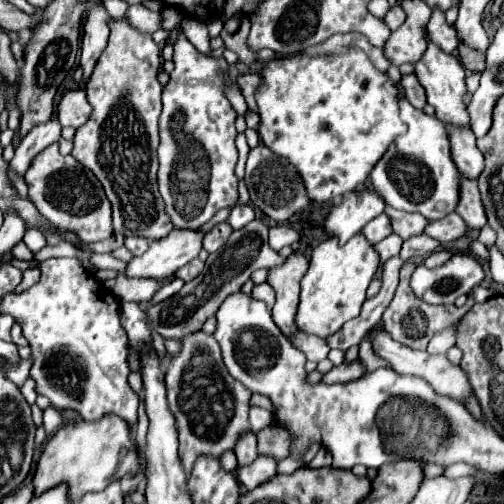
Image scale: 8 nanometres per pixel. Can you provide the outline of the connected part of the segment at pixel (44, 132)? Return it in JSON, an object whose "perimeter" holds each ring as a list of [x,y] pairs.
{"perimeter":[[[52,115],[52,119],[48,123],[40,123],[36,127],[32,127],[32,131],[16,147],[16,155],[10,161],[10,167],[16,173],[24,175],[26,169],[28,169],[28,163],[32,163],[32,159],[42,149],[46,149],[50,143],[56,143],[60,139],[60,131],[62,131],[62,125],[56,119],[56,115]]]}

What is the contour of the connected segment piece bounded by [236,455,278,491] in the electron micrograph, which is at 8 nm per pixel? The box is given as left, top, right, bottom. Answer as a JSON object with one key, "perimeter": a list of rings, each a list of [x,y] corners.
{"perimeter":[[[262,455],[252,465],[238,467],[238,471],[236,471],[238,473],[238,481],[248,491],[252,491],[260,483],[266,483],[268,479],[272,479],[276,475],[276,465],[278,465],[278,461],[272,455]]]}

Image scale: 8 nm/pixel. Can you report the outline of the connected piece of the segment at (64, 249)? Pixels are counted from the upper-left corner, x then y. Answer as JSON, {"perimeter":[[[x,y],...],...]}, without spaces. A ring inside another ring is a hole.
{"perimeter":[[[58,243],[58,245],[46,245],[42,251],[36,253],[38,261],[44,261],[48,257],[74,257],[74,247],[68,243]]]}

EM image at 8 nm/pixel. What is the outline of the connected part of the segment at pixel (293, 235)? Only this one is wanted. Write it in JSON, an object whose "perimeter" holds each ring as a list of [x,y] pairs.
{"perimeter":[[[276,225],[276,227],[270,227],[270,247],[274,251],[280,251],[282,247],[286,245],[292,245],[300,241],[300,233],[292,227],[284,227],[284,225]]]}

